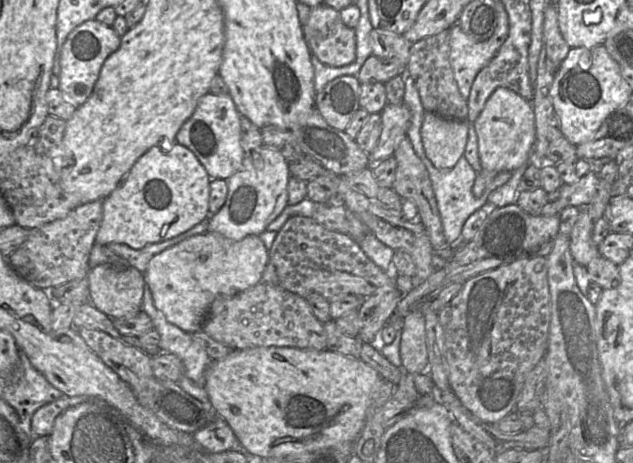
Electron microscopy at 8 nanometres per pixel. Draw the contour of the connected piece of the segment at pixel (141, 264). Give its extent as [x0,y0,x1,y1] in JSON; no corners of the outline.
[108,218,208,273]

